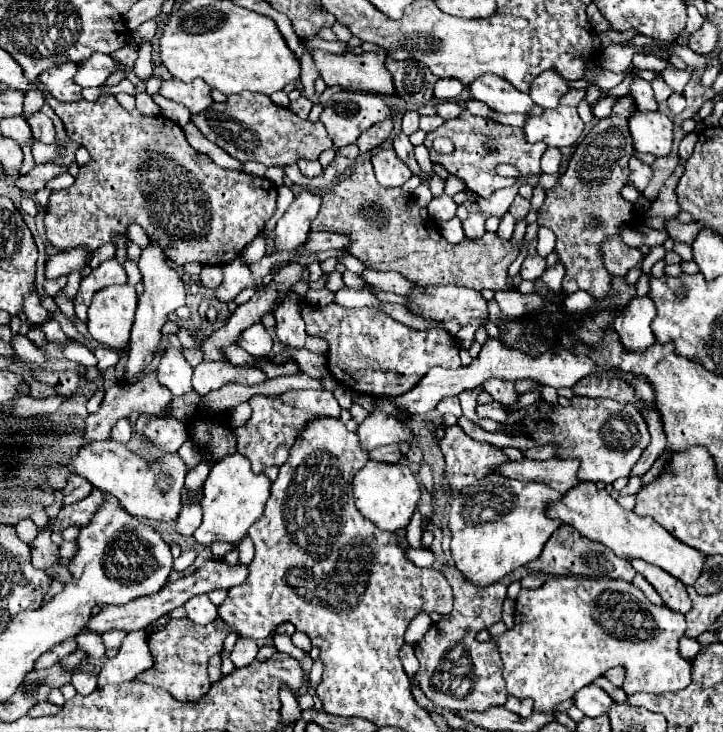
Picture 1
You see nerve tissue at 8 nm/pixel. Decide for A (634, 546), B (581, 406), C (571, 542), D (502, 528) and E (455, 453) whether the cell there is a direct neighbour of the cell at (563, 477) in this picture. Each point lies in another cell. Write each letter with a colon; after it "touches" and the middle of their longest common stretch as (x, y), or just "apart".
A: touches (571, 489)
B: touches (572, 458)
C: apart
D: touches (529, 481)
E: touches (500, 464)

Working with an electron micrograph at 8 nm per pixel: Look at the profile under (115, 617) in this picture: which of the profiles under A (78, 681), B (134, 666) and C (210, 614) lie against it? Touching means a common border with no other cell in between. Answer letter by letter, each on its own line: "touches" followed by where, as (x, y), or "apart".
A: apart
B: touches (135, 630)
C: touches (194, 595)

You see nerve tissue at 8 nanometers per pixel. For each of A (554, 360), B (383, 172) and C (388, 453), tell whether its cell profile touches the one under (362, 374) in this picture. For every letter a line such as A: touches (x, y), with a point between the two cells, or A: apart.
A: touches (424, 376)
B: apart
C: apart

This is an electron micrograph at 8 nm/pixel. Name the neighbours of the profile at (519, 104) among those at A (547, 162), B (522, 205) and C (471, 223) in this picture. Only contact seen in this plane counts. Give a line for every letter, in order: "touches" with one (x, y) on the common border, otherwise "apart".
A: apart
B: apart
C: apart

